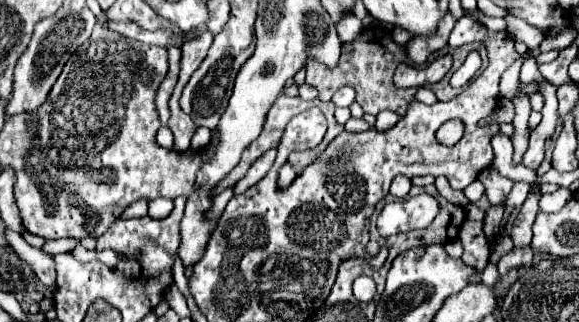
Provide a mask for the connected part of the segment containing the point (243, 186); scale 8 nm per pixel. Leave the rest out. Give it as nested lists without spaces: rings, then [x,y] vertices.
[[[275,147],[275,149],[269,149],[267,153],[263,153],[263,155],[249,167],[249,171],[245,173],[245,177],[235,185],[235,195],[247,191],[247,189],[249,189],[251,185],[255,185],[261,177],[265,177],[267,171],[271,169],[273,161],[275,161],[275,155],[277,155],[277,147]]]

